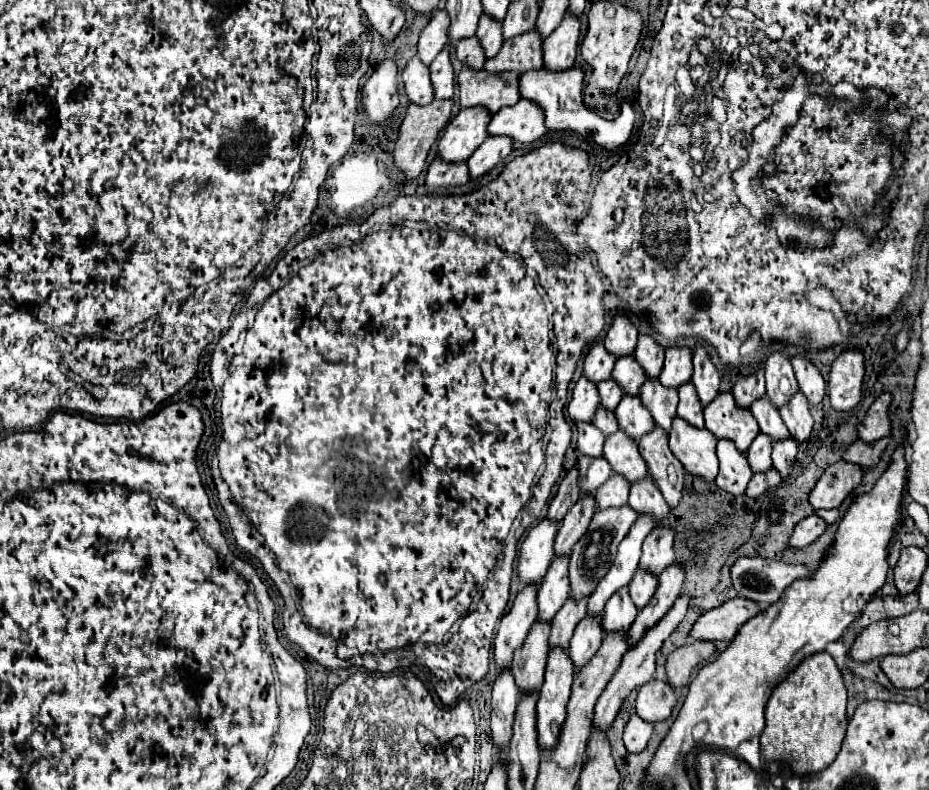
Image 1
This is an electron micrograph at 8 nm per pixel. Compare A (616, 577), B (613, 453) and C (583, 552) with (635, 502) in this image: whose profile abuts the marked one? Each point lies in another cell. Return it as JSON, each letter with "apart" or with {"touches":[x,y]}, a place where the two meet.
{"A":{"touches":[651,516]},"B":{"touches":[639,480]},"C":{"touches":[634,509]}}

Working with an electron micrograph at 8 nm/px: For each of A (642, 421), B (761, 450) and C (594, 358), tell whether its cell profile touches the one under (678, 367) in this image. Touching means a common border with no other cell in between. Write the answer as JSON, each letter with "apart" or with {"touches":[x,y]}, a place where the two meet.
{"A":"apart","B":"apart","C":"apart"}

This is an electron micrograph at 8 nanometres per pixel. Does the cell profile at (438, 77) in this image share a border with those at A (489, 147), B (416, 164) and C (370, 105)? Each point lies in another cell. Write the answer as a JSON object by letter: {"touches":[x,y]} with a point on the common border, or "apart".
{"A":"apart","B":{"touches":[442,99]},"C":"apart"}

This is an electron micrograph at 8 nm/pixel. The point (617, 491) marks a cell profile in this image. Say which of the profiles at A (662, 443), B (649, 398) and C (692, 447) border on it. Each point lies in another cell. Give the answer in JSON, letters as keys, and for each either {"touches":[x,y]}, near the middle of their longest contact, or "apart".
{"A":"apart","B":"apart","C":"apart"}

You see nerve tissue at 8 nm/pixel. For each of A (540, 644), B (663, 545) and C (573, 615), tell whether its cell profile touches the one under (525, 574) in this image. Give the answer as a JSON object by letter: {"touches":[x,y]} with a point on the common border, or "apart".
{"A":"apart","B":"apart","C":"apart"}

